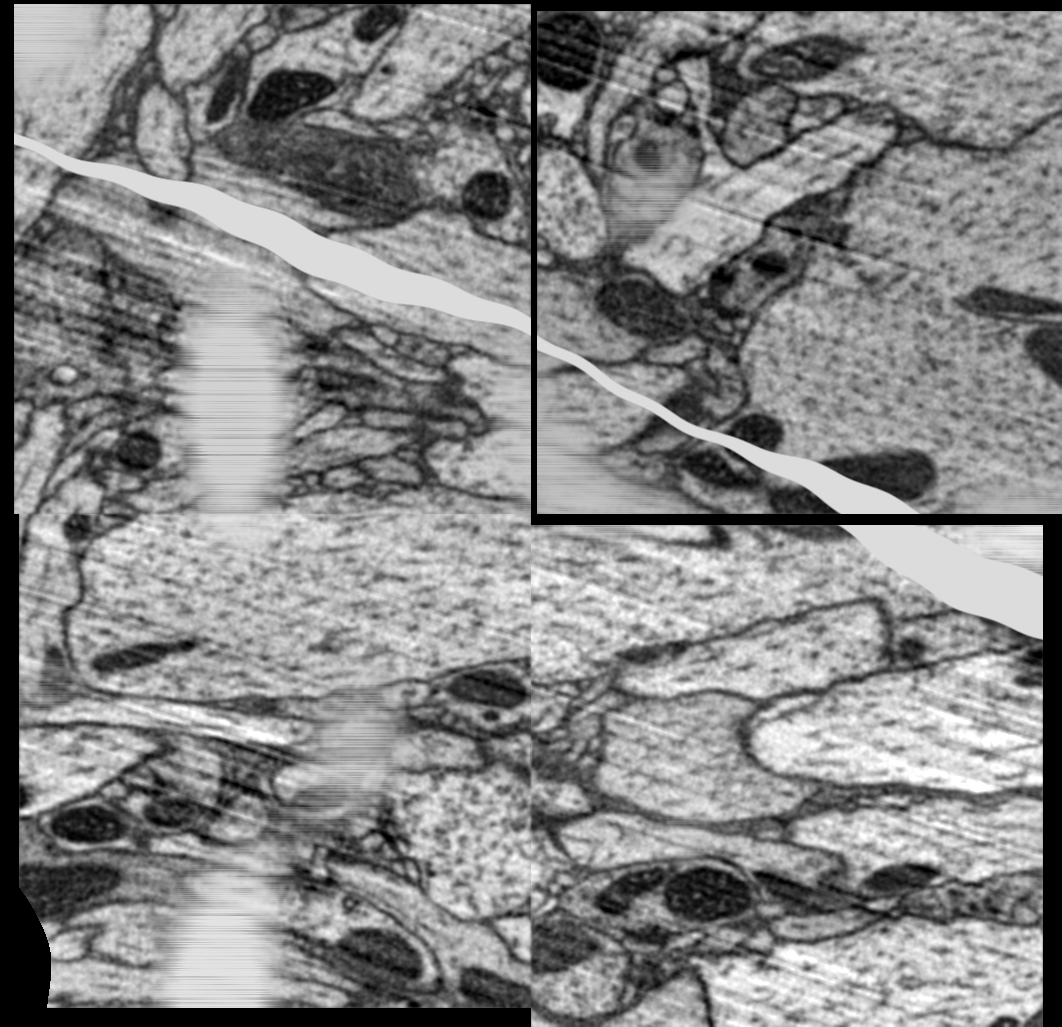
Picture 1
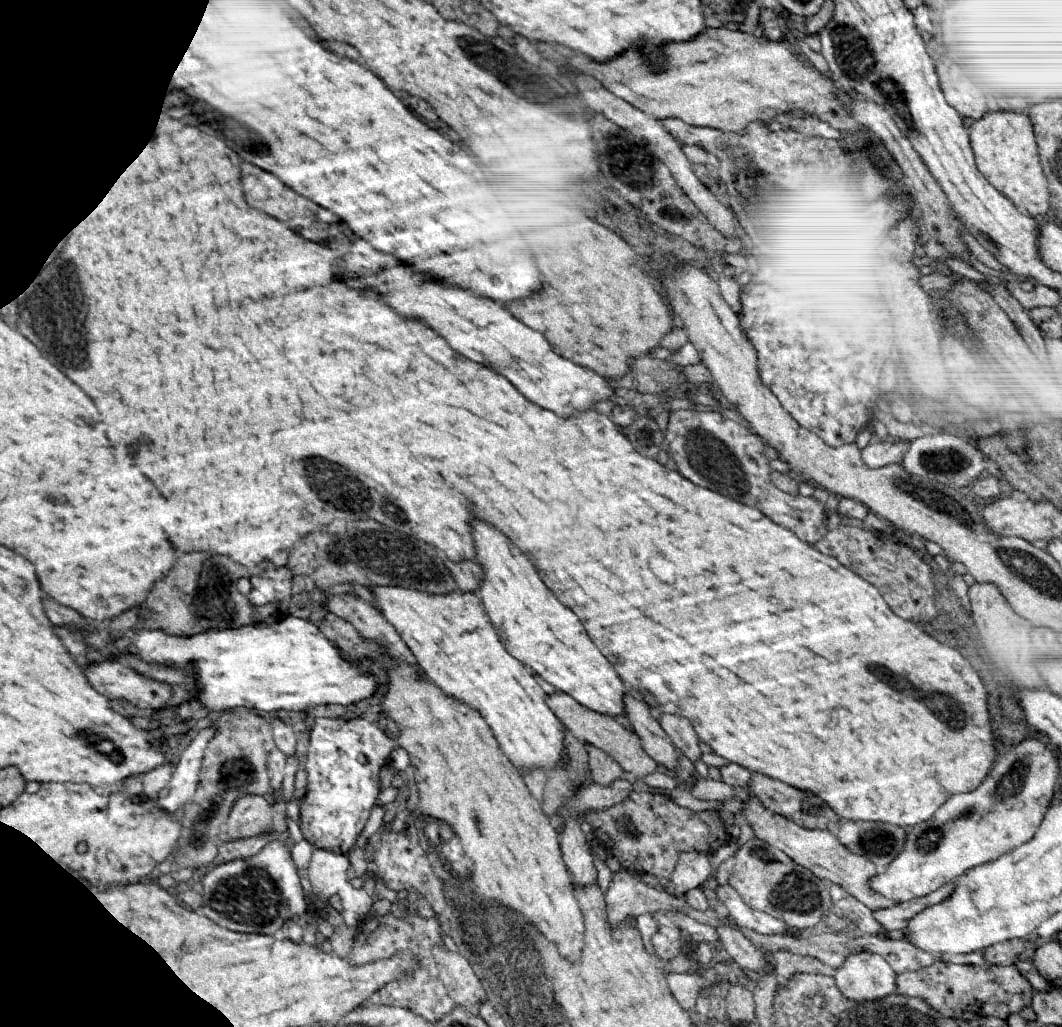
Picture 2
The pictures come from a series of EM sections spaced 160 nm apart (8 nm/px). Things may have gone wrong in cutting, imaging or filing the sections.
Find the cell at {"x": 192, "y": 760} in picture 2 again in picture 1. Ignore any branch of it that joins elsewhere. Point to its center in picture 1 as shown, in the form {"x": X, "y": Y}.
{"x": 673, "y": 99}

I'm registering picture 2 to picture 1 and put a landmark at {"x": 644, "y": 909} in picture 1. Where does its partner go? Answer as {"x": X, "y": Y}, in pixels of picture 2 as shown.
{"x": 686, "y": 188}

